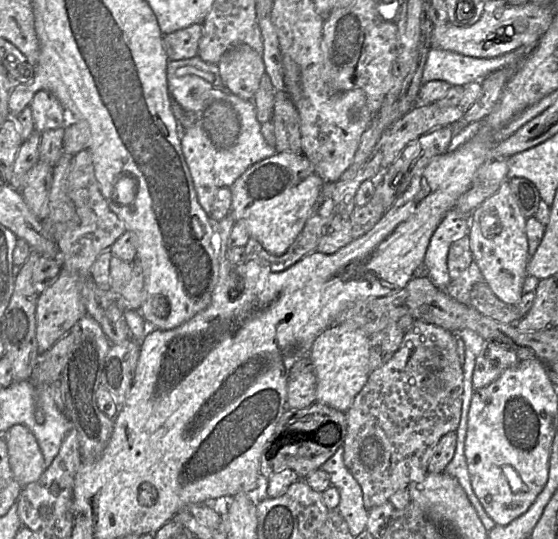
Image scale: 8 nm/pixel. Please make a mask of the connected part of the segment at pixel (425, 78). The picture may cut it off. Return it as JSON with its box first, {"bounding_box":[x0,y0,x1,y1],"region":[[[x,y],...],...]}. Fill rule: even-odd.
{"bounding_box":[422,46,535,86],"region":[[[535,46],[518,48],[491,58],[470,57],[432,47],[423,69],[422,84],[443,80],[451,86],[465,86],[474,81],[481,81],[491,72],[504,66],[520,66]]]}

